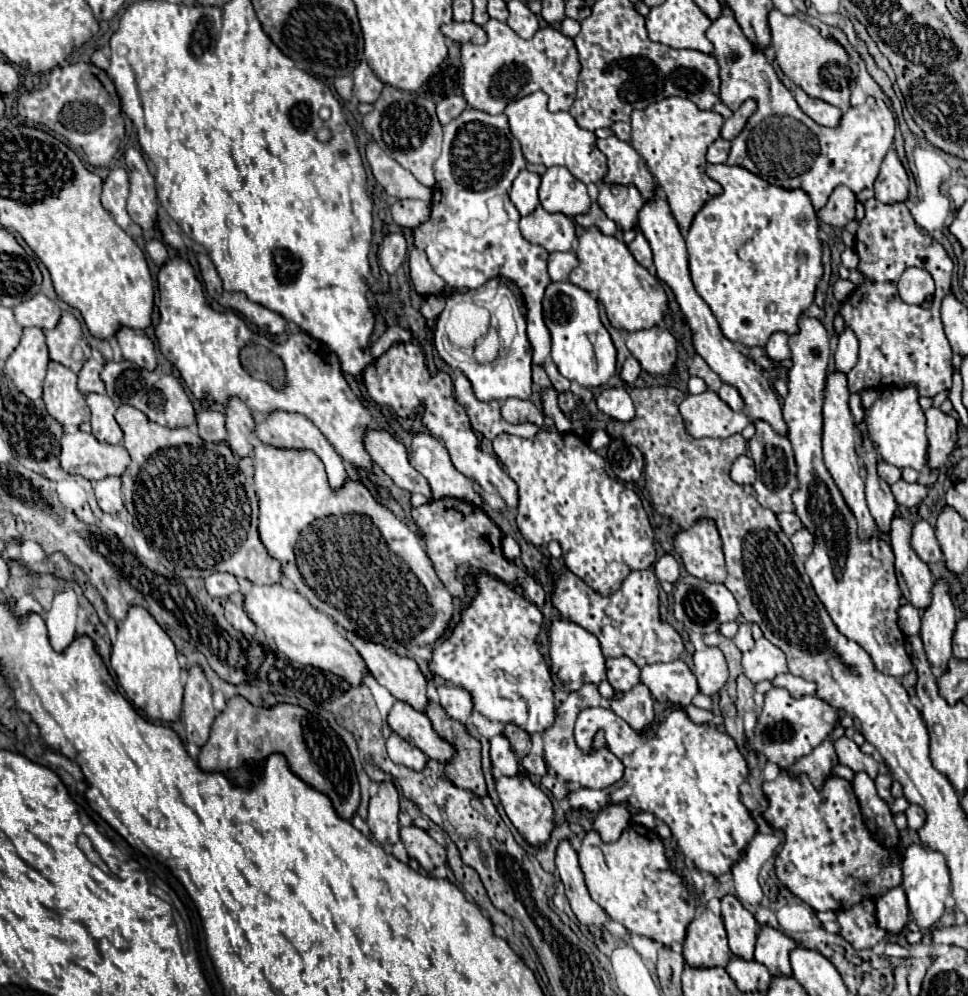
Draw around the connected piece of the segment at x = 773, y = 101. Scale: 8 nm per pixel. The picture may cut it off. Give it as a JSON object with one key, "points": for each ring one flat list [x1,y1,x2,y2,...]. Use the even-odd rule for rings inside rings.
{"points":[[723,6,721,16,707,30,707,38,715,46,713,56,719,64,723,104,731,110,737,110,747,98,755,98,759,104,757,112,733,140,727,164,743,166,769,184,805,190,817,212,827,204,837,184,845,184,855,194,873,188,881,160,891,148,895,132,895,116,883,100,867,98,865,104,845,108,839,126,819,126,803,114,793,94,777,78,765,50,755,50,755,42,747,42,729,6]]}

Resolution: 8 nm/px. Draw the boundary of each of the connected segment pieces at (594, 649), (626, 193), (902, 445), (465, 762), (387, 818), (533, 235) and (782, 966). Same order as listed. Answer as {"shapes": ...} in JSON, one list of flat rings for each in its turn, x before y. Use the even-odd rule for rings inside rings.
{"shapes":[[[553,620,549,630,549,642,551,642,551,670,559,676,561,682,591,682,599,684,605,680,605,656,601,654,601,646,593,634,589,634,585,628,577,626,569,620]],[[605,180,597,182,599,208,617,222,623,230,629,230,635,226,637,212,643,206,643,198,635,186,607,186]],[[897,384,885,388,867,412,867,428,885,462,899,468,911,466,915,470,927,466,927,418,919,406,919,390,915,390,915,386]],[[429,700,425,714,433,722,435,732,457,748,457,756,445,766,447,778,459,788,467,788,477,796,485,796,487,788,481,772,481,742,473,738,461,722,451,722,451,718,443,714,439,702]],[[381,782,375,796,369,800,367,824,381,846,399,840,399,790,393,782]],[[537,206,529,216,521,218,521,234,547,252,565,252,573,250,575,222,565,214,551,214]],[[761,926,755,944,755,960,765,964,771,976,791,976,789,952,795,948,795,940,785,932,771,926]]]}

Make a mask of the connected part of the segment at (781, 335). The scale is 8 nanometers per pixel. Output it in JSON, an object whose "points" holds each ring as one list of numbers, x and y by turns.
{"points":[[775,332,775,334,771,334,771,338,769,338,767,346,765,346,767,356,769,356,771,360,777,360,777,362,791,358,787,340,789,340,789,336,787,336,785,332]]}

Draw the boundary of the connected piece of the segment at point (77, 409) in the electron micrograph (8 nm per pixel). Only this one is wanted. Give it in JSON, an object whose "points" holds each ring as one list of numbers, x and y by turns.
{"points":[[49,362,43,400,49,414,63,426,81,426,91,418,85,396,77,388,77,374,63,364]]}

